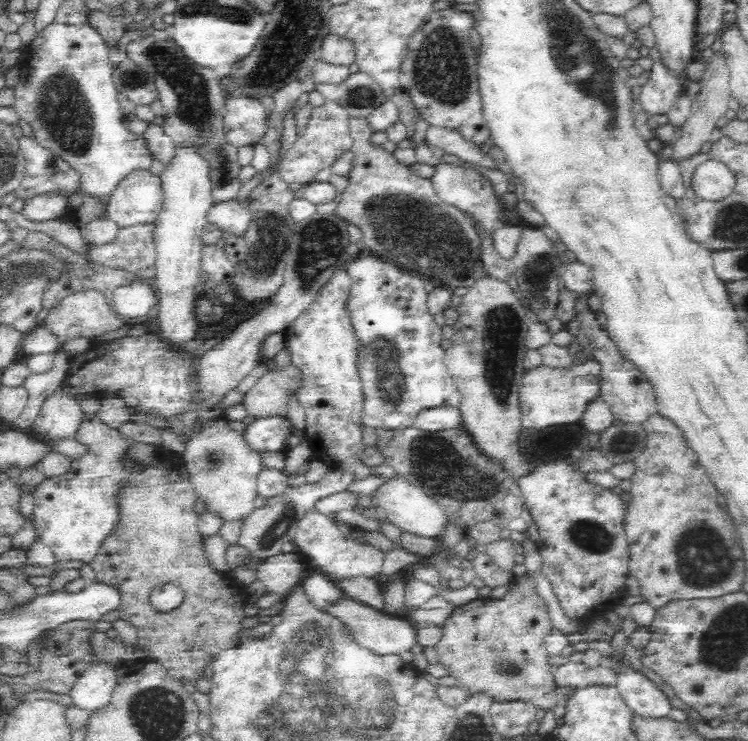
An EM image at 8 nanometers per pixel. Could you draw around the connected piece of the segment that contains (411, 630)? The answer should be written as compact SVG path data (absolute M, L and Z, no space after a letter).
M344 595L337 598L335 603L327 604L323 611L346 625L356 644L362 648L369 648L380 656L400 655L407 650L411 650L417 643L416 628L410 625L406 618L393 617L387 613L382 613L372 606L348 596Z

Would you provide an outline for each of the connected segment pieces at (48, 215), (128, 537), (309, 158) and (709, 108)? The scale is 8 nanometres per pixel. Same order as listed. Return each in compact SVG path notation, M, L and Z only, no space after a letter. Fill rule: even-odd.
M44 193L25 199L21 213L26 220L39 223L60 216L67 204L63 196Z
M165 452L148 466L140 464L120 480L120 488L116 492L116 526L106 535L100 550L89 562L96 574L95 582L113 585L120 593L120 604L116 609L121 620L130 622L137 629L137 646L144 651L145 657L159 662L172 678L194 684L202 677L205 667L218 651L234 647L240 642L239 635L244 630L242 622L246 617L243 607L247 604L245 593L236 592L234 600L232 588L224 590L226 582L222 574L210 567L204 553L204 537L196 529L198 517L193 510L196 502L196 492L182 456ZM166 583L174 583L184 589L184 602L171 613L158 613L149 603L149 594L155 586Z
M325 100L322 106L314 107L305 127L297 134L296 142L284 154L279 166L282 179L288 183L314 181L320 170L332 166L340 156L349 152L353 146L349 130L350 116L351 111L336 101Z
M723 52L714 53L710 62L704 63L704 66L705 72L700 80L701 90L695 95L693 108L688 118L681 124L682 134L670 144L673 151L670 158L672 161L678 162L700 153L702 146L709 142L717 120L725 116L726 109L728 109L728 101L731 97L728 85L729 71Z

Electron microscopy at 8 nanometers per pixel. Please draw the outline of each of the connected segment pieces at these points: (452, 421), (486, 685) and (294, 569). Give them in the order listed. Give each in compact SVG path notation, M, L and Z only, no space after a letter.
M448 405L421 408L411 426L423 431L450 430L461 426L459 407Z
M524 574L521 578L516 578L511 582L508 592L506 592L502 598L493 599L489 595L485 594L479 599L474 599L464 605L459 605L454 609L452 615L442 625L442 638L440 638L438 643L435 645L435 650L438 652L439 661L446 667L448 675L454 676L454 678L456 678L457 683L455 686L462 689L467 694L467 696L484 694L489 696L493 702L522 700L524 702L531 702L532 704L535 704L536 708L538 707L543 710L552 710L556 707L558 697L556 694L557 684L554 680L553 667L548 663L550 656L544 644L544 636L550 632L552 624L548 617L548 611L546 610L545 605L546 603L535 593L535 586L535 578L528 574Z
M296 551L280 553L269 557L257 566L256 578L266 583L266 592L284 598L285 594L298 582L304 573L304 564L296 556Z

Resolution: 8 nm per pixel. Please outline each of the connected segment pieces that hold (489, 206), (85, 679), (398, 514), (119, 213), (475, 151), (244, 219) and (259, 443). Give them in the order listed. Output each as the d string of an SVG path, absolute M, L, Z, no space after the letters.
M440 162L434 165L434 174L429 179L442 202L452 204L467 218L471 216L473 219L478 219L480 226L491 234L494 230L493 224L502 218L503 201L494 193L490 180L486 176L474 169Z
M102 659L90 661L68 693L76 706L92 712L111 699L117 683L116 675L115 663Z
M398 474L392 478L384 479L384 482L373 493L373 499L376 500L377 506L384 510L388 521L401 532L434 539L444 532L446 520L442 508L418 486L411 484L408 479Z
M148 169L131 170L109 194L106 216L120 225L156 220L163 203L161 178Z
M428 124L427 130L425 139L430 147L441 149L444 154L454 154L460 160L472 165L490 170L496 169L496 163L491 156L482 153L480 148L469 144L458 132L430 124Z
M238 199L215 201L206 215L209 224L215 224L221 231L240 234L249 225L249 207Z
M268 416L255 419L241 433L246 446L254 453L277 452L285 447L285 438L292 425L286 416Z

